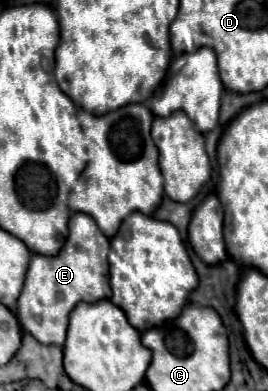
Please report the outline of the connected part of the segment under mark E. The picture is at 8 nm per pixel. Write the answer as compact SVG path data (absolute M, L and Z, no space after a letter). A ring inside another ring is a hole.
M74 213L70 217L68 229L70 229L68 241L64 243L64 249L60 249L58 255L48 257L48 255L32 253L30 267L28 267L28 273L26 273L26 281L24 281L22 293L18 297L16 317L22 325L22 331L30 333L42 345L54 345L54 343L58 347L64 345L66 331L68 331L68 313L78 303L82 303L82 301L96 303L96 301L102 301L102 299L110 299L110 295L112 295L110 285L108 285L108 249L110 249L110 245L108 245L106 235L98 229L96 221L86 213Z

